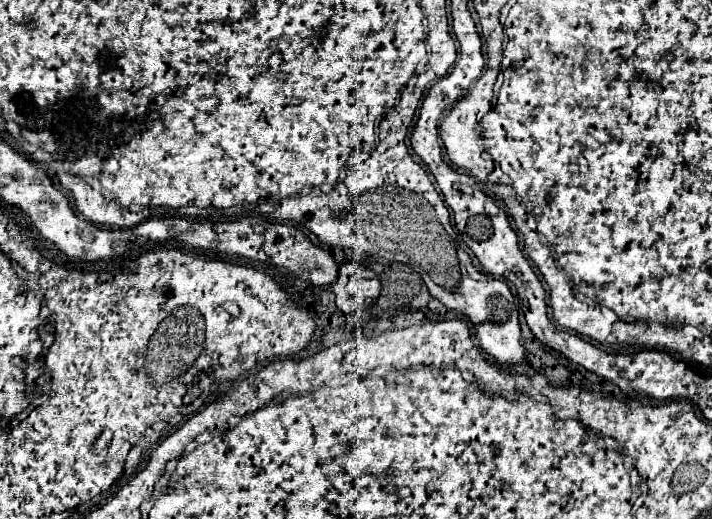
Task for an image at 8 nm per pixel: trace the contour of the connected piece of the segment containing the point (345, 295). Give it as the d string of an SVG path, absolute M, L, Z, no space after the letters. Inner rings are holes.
M355 261L345 263L339 269L339 279L333 285L335 305L344 314L361 314L361 311L377 301L379 291L379 277Z

